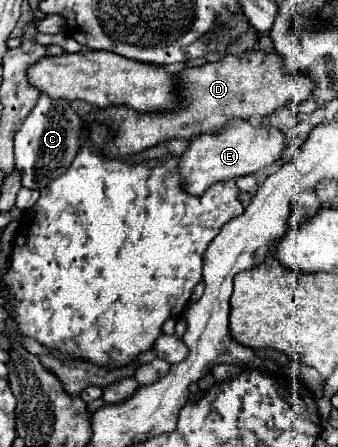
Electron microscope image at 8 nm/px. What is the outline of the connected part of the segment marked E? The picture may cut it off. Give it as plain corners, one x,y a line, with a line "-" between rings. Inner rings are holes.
228,120
228,124
214,134
200,134
192,138
190,148
182,154
182,180
186,192
200,196
220,180
240,178
268,170
284,154
288,140
284,130
272,126
252,126
248,120

